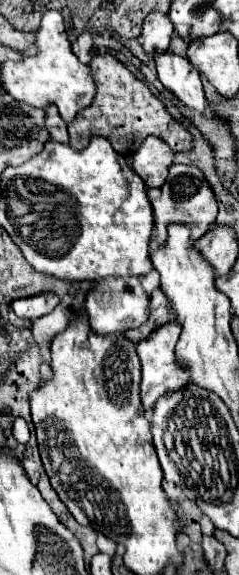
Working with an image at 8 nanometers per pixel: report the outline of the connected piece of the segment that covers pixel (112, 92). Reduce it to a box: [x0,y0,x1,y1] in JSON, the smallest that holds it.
[69,55,193,157]

